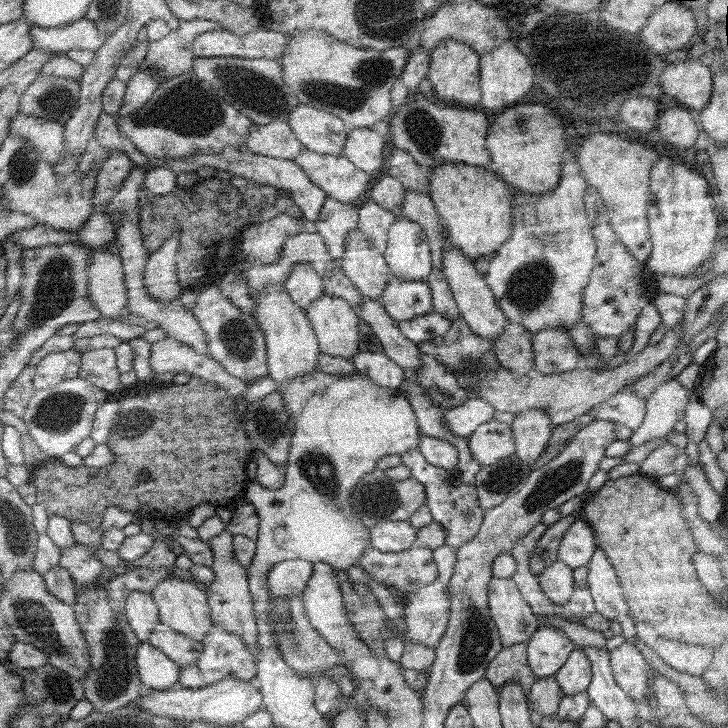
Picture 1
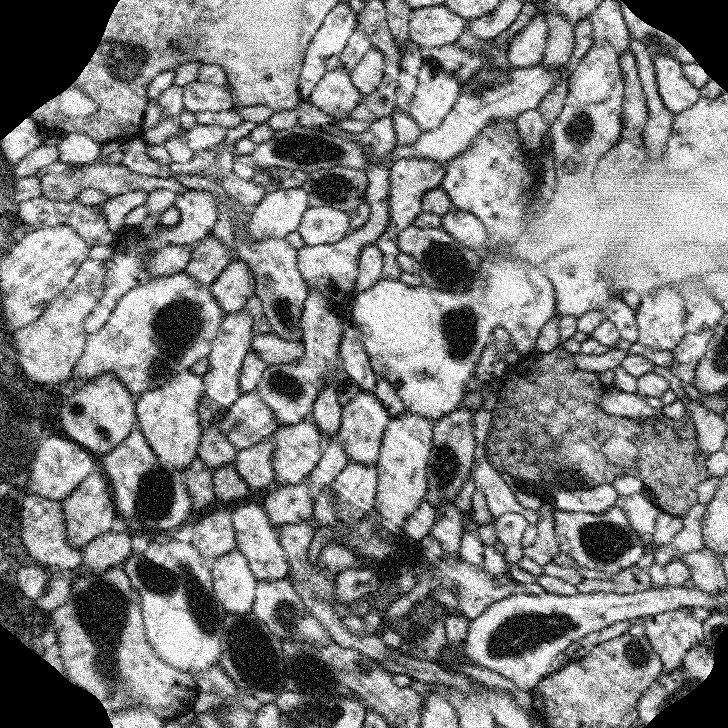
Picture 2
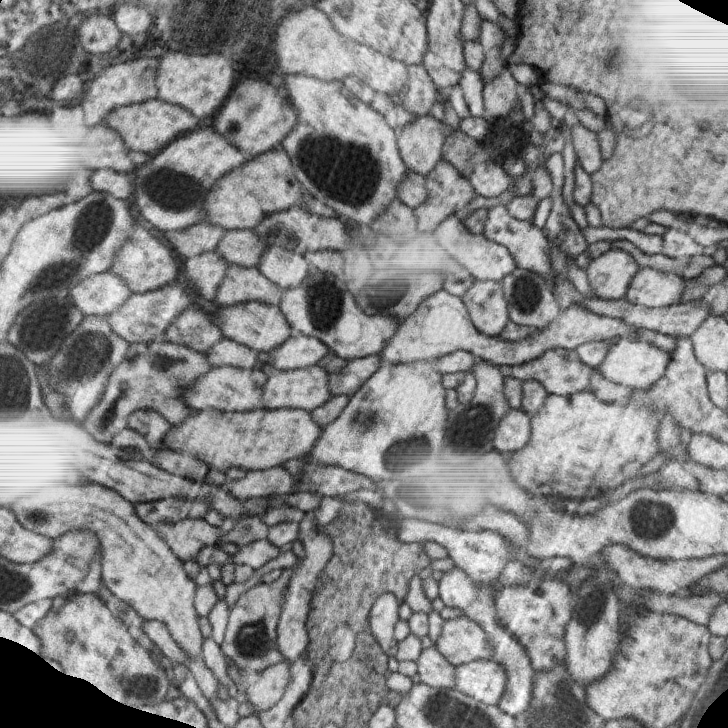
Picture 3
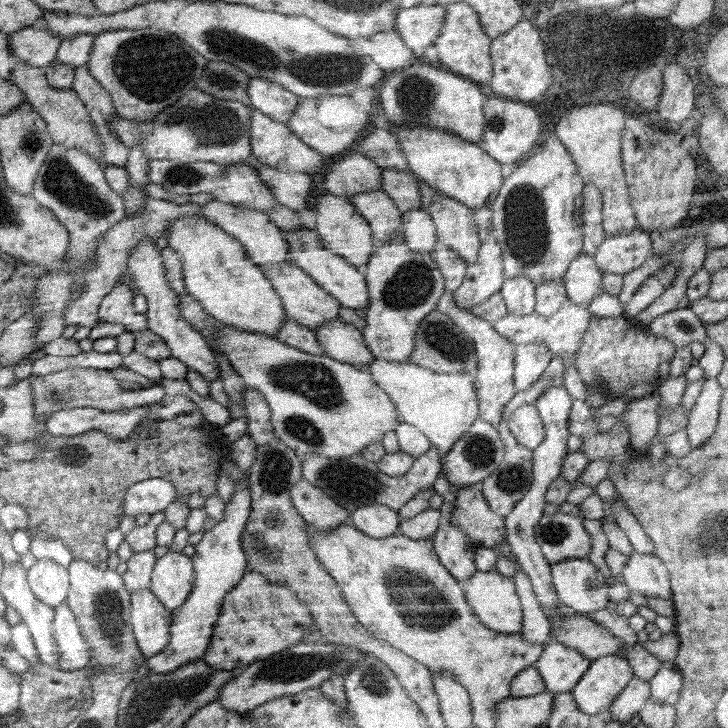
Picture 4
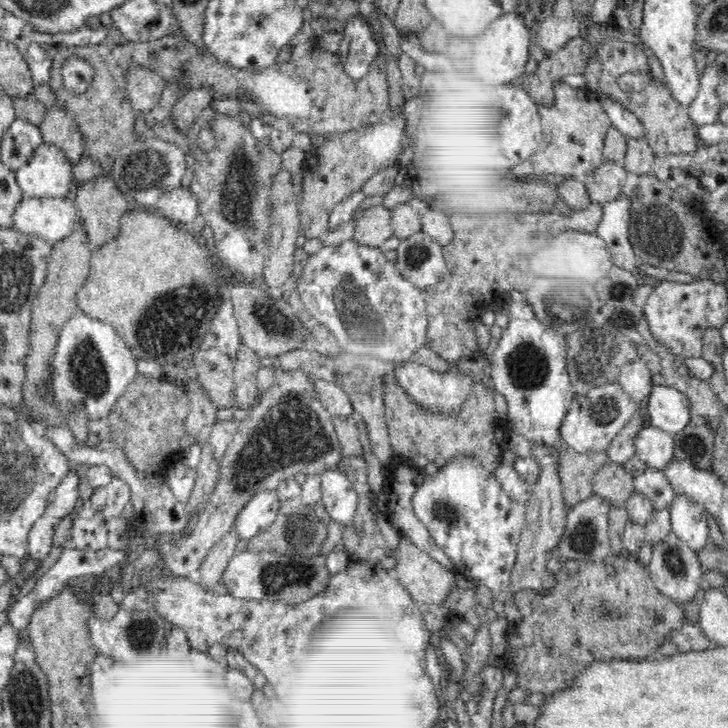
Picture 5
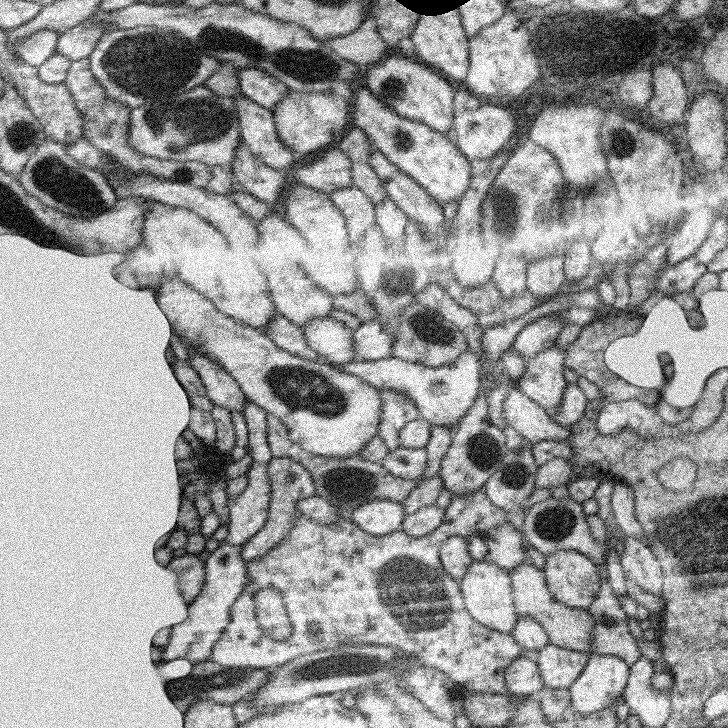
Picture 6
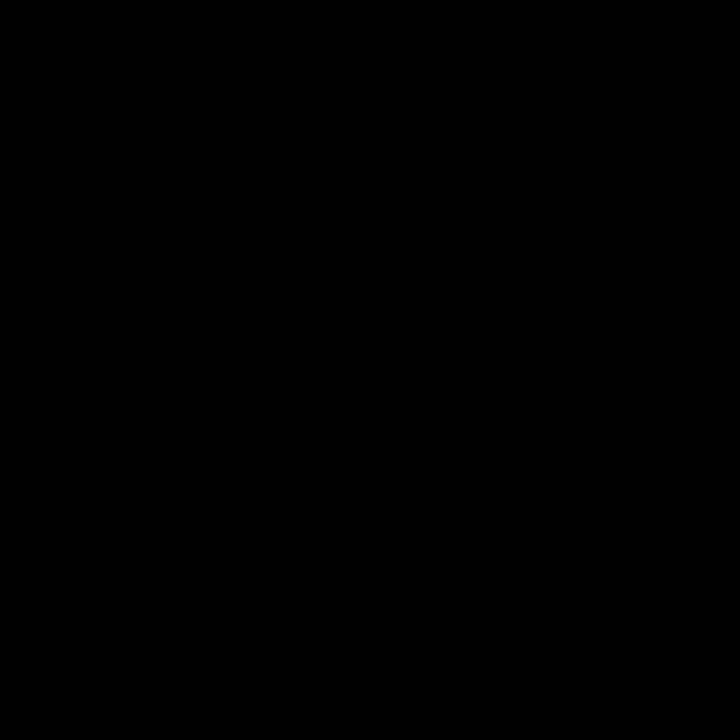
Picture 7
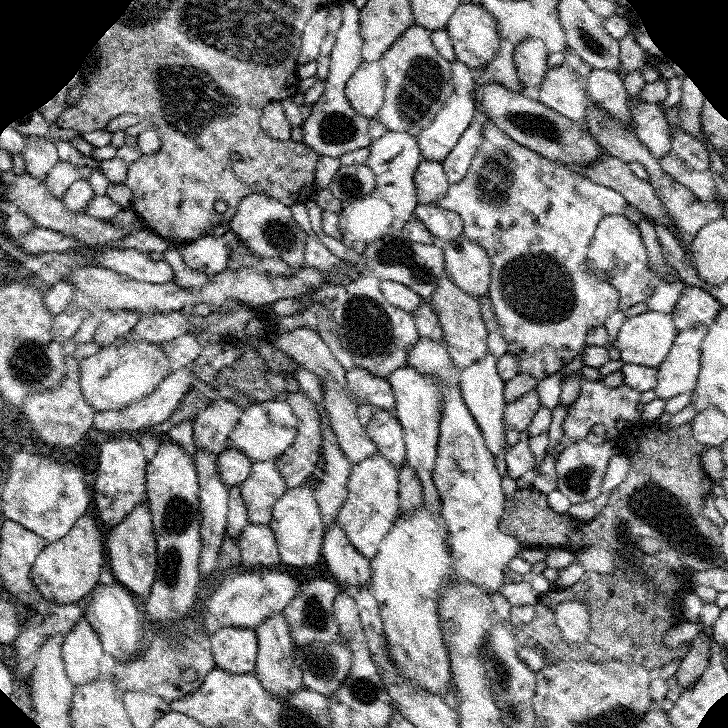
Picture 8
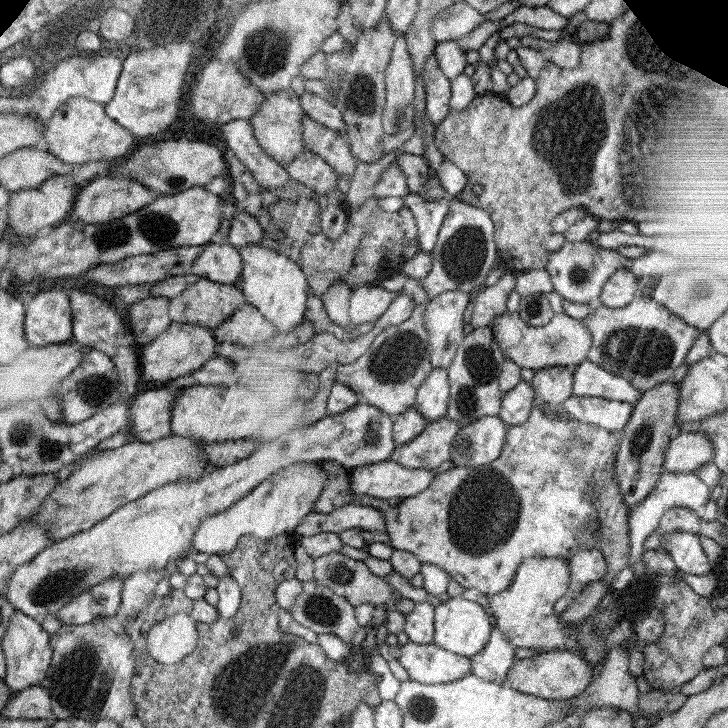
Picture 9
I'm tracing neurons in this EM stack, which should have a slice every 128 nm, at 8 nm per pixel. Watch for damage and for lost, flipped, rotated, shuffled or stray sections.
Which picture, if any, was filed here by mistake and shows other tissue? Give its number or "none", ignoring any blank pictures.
5

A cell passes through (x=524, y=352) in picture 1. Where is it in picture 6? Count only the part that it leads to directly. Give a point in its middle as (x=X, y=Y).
(x=511, y=276)

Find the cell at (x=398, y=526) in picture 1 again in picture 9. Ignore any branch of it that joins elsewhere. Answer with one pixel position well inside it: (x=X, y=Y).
(x=480, y=441)

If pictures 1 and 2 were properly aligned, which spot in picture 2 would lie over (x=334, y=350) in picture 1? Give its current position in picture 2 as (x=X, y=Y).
(x=377, y=397)

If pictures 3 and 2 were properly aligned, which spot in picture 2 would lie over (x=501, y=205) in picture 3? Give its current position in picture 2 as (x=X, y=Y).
(x=234, y=194)

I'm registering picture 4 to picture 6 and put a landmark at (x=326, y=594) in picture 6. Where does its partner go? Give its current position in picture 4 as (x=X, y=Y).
(x=320, y=586)

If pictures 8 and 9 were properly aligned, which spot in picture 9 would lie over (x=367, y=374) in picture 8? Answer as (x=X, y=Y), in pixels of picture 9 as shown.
(x=355, y=370)

